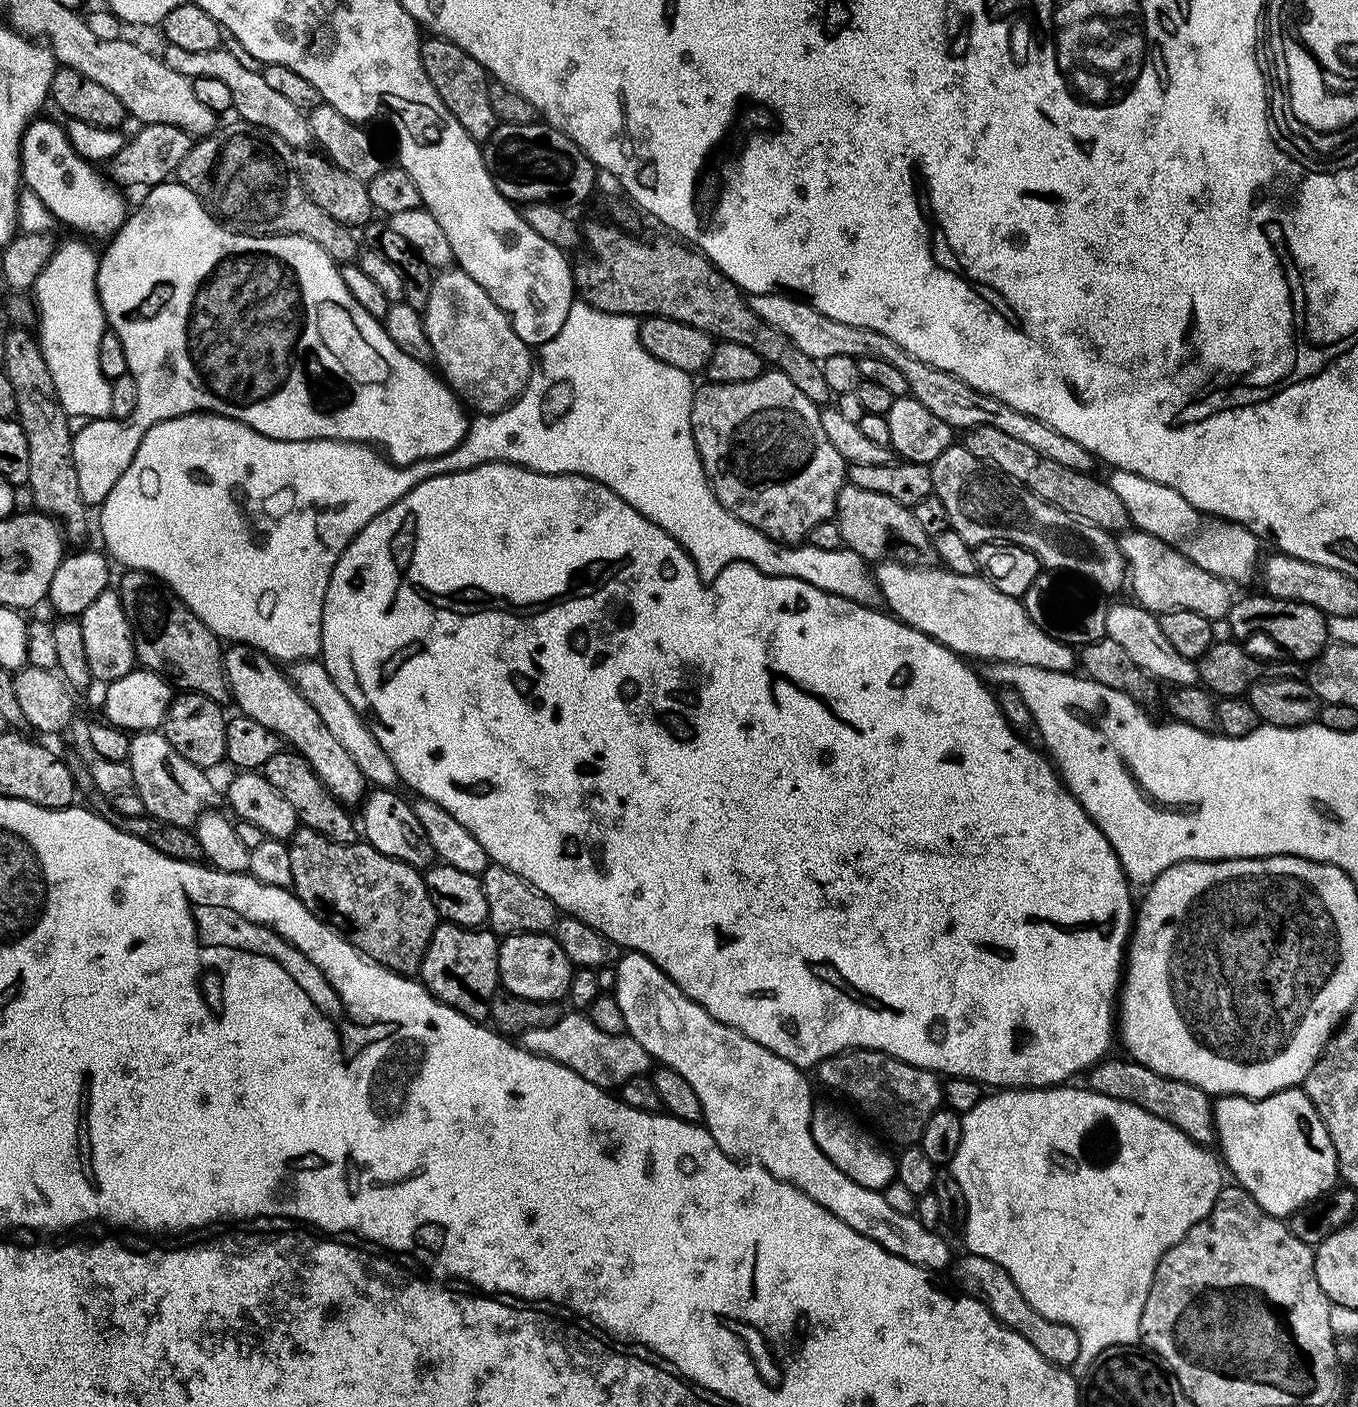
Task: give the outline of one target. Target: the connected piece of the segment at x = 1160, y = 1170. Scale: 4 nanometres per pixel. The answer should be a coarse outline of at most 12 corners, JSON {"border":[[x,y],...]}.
{"border":[[1087,1086],[963,1113],[967,1251],[1076,1331],[1140,1340],[1214,1206],[1205,1145]]}

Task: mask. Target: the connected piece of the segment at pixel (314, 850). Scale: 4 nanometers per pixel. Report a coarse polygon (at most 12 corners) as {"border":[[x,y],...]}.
{"border":[[303,826],[291,891],[415,977],[438,923],[421,869]]}

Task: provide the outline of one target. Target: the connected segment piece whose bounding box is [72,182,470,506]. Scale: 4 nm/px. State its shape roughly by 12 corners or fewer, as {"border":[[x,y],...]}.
{"border":[[149,187],[96,289],[138,406],[72,437],[103,504],[155,424],[468,433],[310,238]]}

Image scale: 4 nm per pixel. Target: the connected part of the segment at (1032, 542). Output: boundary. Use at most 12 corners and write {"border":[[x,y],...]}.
{"border":[[954,442],[931,465],[948,526],[1017,544],[1101,593],[1126,584],[1113,533]]}

